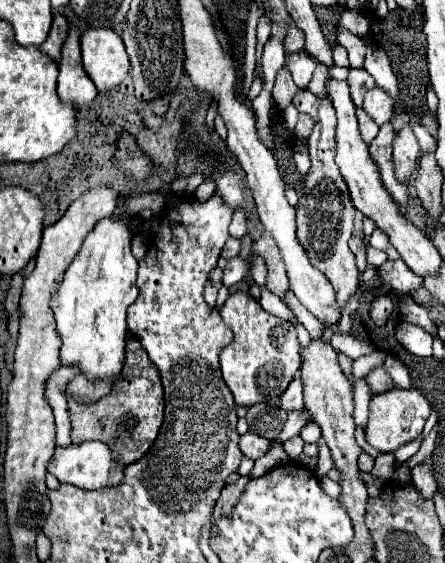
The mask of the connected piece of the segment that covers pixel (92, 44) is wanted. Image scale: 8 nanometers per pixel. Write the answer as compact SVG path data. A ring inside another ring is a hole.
M93 28L81 36L81 54L87 76L99 92L117 88L129 72L123 40L111 28Z

